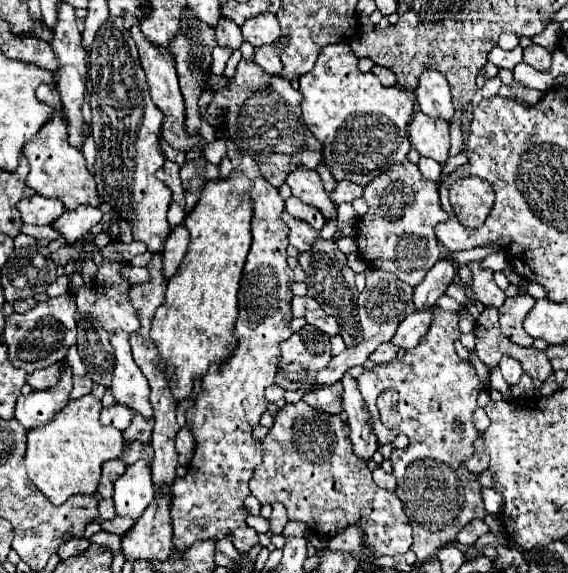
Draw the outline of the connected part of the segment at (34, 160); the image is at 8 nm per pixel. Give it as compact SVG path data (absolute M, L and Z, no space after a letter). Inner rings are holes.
M38 86L36 90L38 100L48 102L54 110L56 110L56 118L52 118L38 134L38 138L32 138L22 154L26 156L28 164L30 164L30 172L28 172L28 186L34 188L38 194L50 194L50 198L58 198L64 202L66 210L76 210L78 206L100 206L100 198L96 192L96 182L94 176L90 174L88 166L86 166L86 158L82 156L82 152L74 146L70 146L68 142L68 132L66 132L66 120L62 118L62 102L60 102L60 94L58 90L52 90L50 86Z

